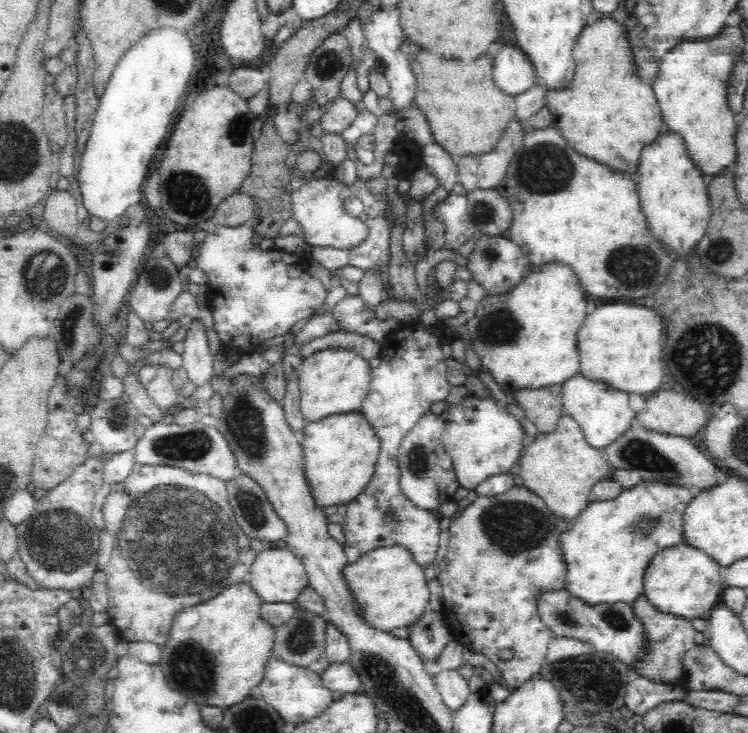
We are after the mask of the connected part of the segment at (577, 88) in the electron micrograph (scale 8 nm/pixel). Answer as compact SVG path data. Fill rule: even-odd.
M604 18L586 26L584 32L582 32L581 36L578 37L578 40L576 41L573 55L575 73L570 86L566 87L564 90L546 91L545 106L552 113L553 127L558 129L558 132L562 135L562 139L566 141L566 144L568 144L574 152L578 152L580 156L586 156L590 161L597 162L598 165L613 170L614 173L623 174L623 176L630 176L633 178L638 172L642 150L644 150L646 146L654 144L654 142L660 138L660 134L665 132L661 110L658 101L653 95L653 89L651 88L650 83L640 82L640 80L635 77L633 58L631 57L627 45L627 38L624 36L622 27L612 18Z

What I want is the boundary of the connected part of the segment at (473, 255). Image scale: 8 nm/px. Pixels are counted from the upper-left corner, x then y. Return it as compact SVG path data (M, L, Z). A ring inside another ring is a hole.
M481 233L478 236L478 240L474 242L472 252L466 256L464 266L470 272L471 280L474 280L478 286L482 286L484 297L509 293L510 290L516 288L524 280L531 268L529 260L518 244L502 234L493 235L486 233Z

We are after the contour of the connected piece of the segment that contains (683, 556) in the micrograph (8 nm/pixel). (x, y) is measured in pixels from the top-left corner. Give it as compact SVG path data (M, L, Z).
M686 543L662 550L654 555L642 577L643 596L660 614L672 614L680 618L693 620L706 617L709 610L722 600L721 595L728 587L721 579L719 568L700 550Z

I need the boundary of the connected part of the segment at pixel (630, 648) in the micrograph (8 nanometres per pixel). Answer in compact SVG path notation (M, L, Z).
M564 588L537 590L531 597L536 616L550 634L560 638L573 638L591 646L596 652L610 654L633 675L640 670L642 662L648 662L650 652L654 652L648 629L637 617L632 605L619 603L590 607Z

